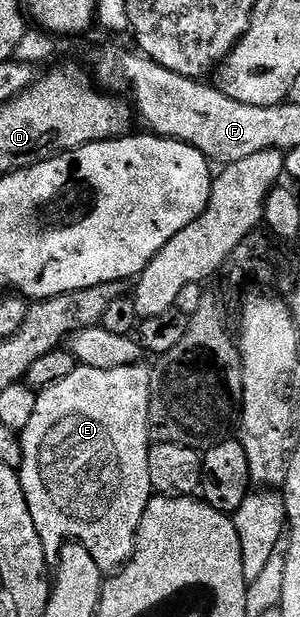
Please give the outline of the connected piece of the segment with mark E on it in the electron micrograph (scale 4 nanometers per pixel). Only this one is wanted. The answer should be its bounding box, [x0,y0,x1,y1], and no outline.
[19,363,155,574]

